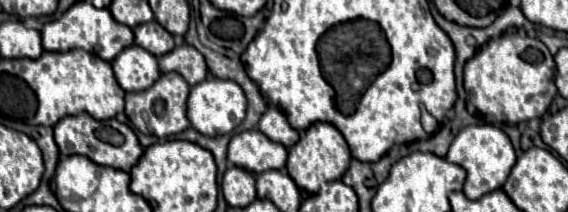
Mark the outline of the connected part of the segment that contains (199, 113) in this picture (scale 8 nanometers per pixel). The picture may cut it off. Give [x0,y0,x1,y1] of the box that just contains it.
[188,78,246,136]

